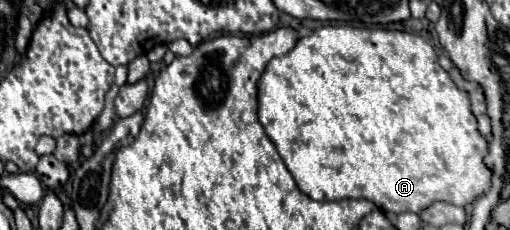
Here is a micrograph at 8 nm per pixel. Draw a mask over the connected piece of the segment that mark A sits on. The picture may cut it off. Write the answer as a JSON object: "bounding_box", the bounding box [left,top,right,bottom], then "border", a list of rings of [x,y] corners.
{"bounding_box":[257,23,491,214],"border":[[[347,23],[325,24],[313,30],[309,36],[297,40],[295,48],[287,54],[273,58],[257,80],[259,90],[259,122],[265,128],[265,134],[275,144],[279,156],[283,158],[287,170],[293,174],[301,192],[305,192],[313,200],[345,200],[345,198],[365,198],[371,200],[377,208],[385,212],[415,212],[419,214],[435,200],[443,200],[455,206],[467,206],[477,196],[489,190],[491,172],[483,164],[483,156],[487,154],[487,140],[477,130],[477,120],[469,106],[467,92],[459,90],[449,74],[437,64],[437,54],[433,46],[429,46],[421,36],[385,29],[381,26],[369,28],[353,28]]]}

